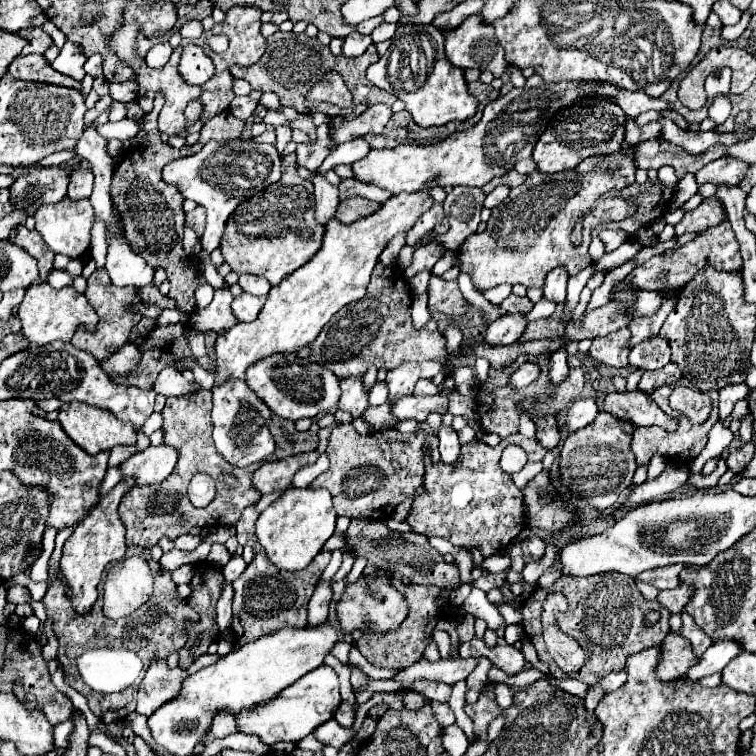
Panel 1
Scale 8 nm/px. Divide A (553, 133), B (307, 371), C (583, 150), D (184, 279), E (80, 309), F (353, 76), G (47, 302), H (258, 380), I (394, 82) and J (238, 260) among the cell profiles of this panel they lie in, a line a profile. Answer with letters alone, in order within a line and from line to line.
A C
B H
D
E G
F
I
J

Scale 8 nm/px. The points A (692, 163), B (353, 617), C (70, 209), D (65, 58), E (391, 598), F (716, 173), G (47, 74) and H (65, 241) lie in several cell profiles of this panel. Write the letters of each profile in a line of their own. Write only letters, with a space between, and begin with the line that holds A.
A
B E
C H
D
F
G

